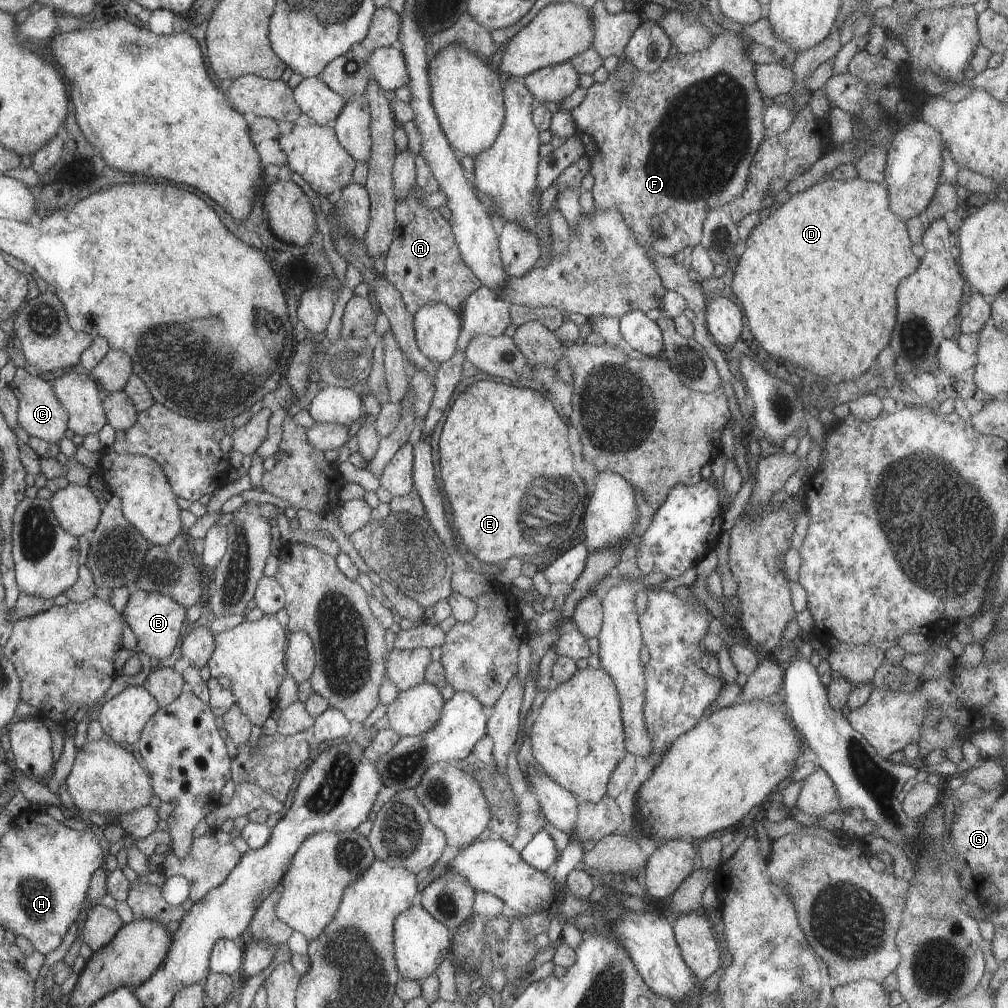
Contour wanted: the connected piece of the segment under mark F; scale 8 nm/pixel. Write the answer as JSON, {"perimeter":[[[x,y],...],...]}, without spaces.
{"perimeter":[[[726,30],[724,33],[713,36],[712,44],[706,50],[686,54],[677,52],[674,58],[666,59],[653,73],[638,70],[631,62],[621,60],[614,73],[609,75],[608,80],[590,86],[581,103],[569,112],[576,125],[576,132],[578,132],[576,136],[586,144],[585,154],[589,156],[590,173],[594,177],[591,192],[595,210],[618,209],[623,214],[627,227],[633,232],[636,242],[651,253],[674,257],[684,248],[698,245],[703,235],[703,222],[708,212],[726,208],[746,188],[754,155],[761,142],[769,135],[763,123],[765,111],[763,96],[757,89],[754,78],[756,65],[747,55],[747,46],[750,43],[755,42],[744,32],[735,34],[733,31]]]}

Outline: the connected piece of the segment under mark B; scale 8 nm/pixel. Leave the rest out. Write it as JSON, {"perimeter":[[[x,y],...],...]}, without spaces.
{"perimeter":[[[136,589],[130,593],[122,615],[127,619],[128,626],[137,638],[136,650],[141,650],[144,654],[158,658],[162,662],[163,658],[168,658],[174,652],[174,648],[180,642],[182,624],[186,620],[184,612],[186,612],[184,606],[168,595]]]}

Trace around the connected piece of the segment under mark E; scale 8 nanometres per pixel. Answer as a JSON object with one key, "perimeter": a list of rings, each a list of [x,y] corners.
{"perimeter":[[[478,381],[454,400],[438,442],[440,478],[452,506],[453,533],[461,538],[481,566],[501,563],[512,556],[540,554],[549,547],[560,546],[580,526],[580,514],[585,514],[586,489],[574,469],[566,424],[566,418],[560,417],[552,401],[538,391],[516,387],[516,384]]]}

